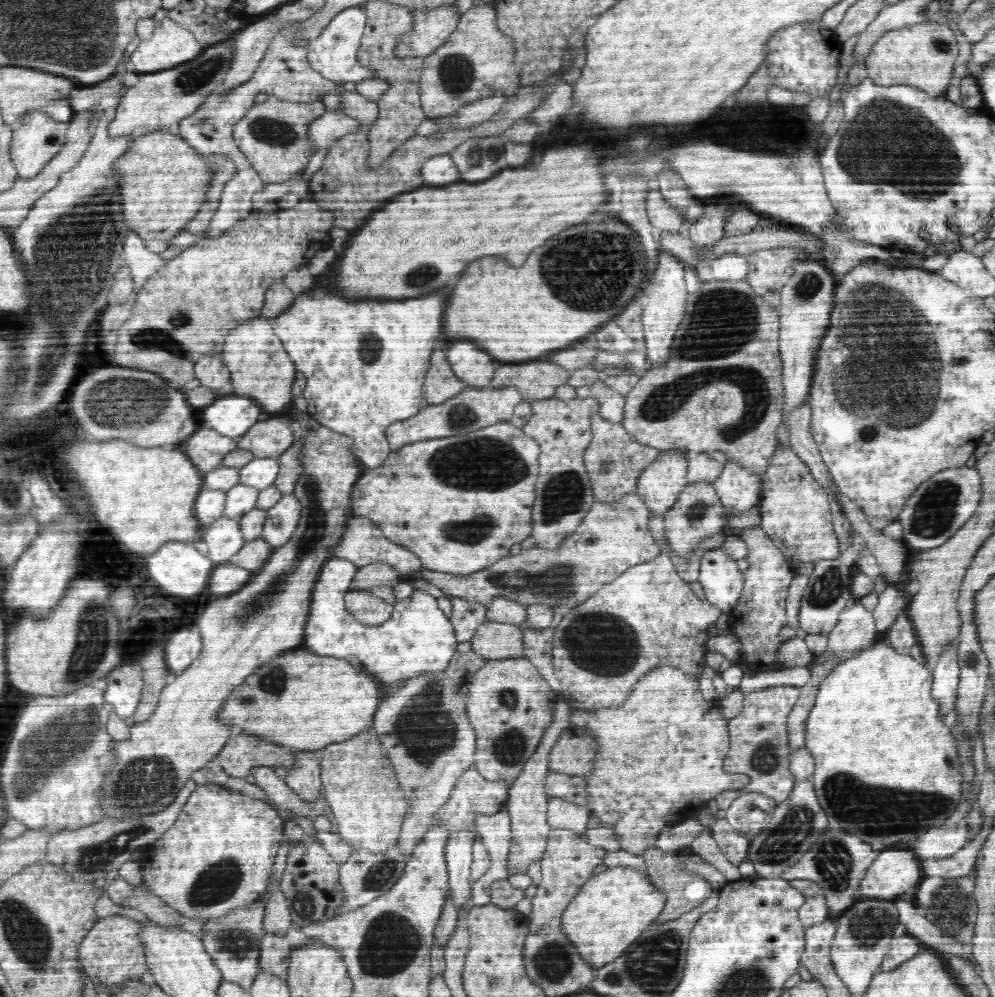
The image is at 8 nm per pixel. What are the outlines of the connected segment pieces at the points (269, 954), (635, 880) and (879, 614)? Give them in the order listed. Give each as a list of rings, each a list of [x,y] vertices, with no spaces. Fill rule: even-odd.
[[[291,925],[286,934],[264,934],[259,944],[259,962],[263,970],[272,970],[275,965],[281,965],[290,948],[300,944],[305,938],[301,927]]]
[[[617,866],[589,879],[576,894],[562,915],[562,925],[571,943],[579,949],[580,956],[598,967],[616,960],[628,945],[654,922],[666,904],[667,895],[657,889],[651,878],[638,869]]]
[[[887,583],[881,586],[878,602],[872,613],[877,629],[884,631],[890,628],[903,612],[907,612],[908,600],[903,590],[898,587]]]

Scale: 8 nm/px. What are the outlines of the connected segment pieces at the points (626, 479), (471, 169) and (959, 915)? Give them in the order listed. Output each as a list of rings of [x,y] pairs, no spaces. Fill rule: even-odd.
[[[594,416],[592,420],[592,442],[584,452],[584,464],[592,492],[594,502],[614,502],[622,494],[633,492],[637,486],[637,480],[642,474],[642,470],[658,458],[661,450],[640,444],[636,438],[632,437],[624,425],[618,422],[610,422],[601,416]]]
[[[497,135],[469,138],[449,154],[466,182],[488,180],[508,166],[505,143]]]
[[[976,867],[964,877],[958,879],[924,878],[915,889],[916,900],[925,910],[926,918],[938,927],[944,935],[952,936],[962,943],[971,944],[977,921],[977,902],[973,895],[976,886]]]

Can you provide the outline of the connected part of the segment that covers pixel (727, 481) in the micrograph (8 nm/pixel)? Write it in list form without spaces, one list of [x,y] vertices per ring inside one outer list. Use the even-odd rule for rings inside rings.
[[[726,462],[722,474],[712,485],[727,513],[726,522],[737,510],[752,510],[753,506],[759,510],[761,506],[762,483],[736,463]]]

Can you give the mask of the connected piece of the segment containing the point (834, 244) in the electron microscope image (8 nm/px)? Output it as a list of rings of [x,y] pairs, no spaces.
[[[830,229],[821,238],[829,247],[829,272],[834,281],[840,283],[848,272],[860,264],[860,260],[880,259],[882,262],[894,262],[889,249],[877,244],[858,240],[848,229]]]

